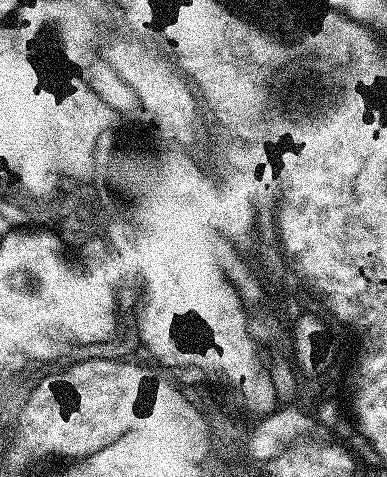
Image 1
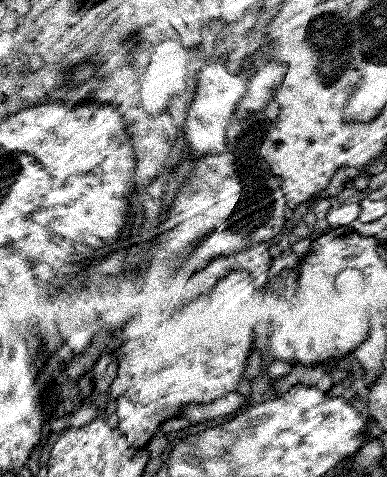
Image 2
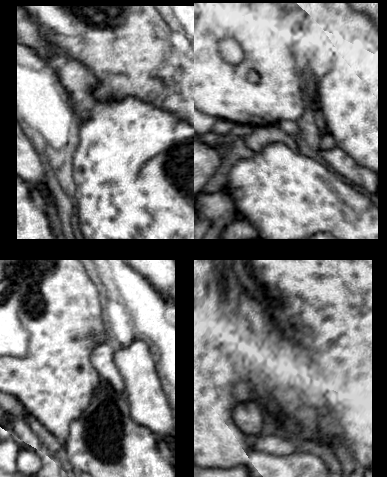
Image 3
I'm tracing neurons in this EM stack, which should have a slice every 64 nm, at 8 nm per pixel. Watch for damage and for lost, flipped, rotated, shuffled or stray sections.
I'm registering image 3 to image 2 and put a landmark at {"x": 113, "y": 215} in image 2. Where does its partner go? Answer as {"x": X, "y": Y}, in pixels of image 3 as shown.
{"x": 92, "y": 229}

